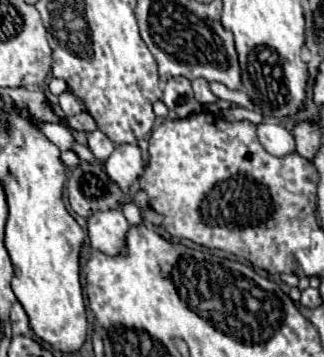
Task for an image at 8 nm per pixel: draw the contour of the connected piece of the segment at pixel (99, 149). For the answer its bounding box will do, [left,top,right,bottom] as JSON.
[87,130,115,162]

